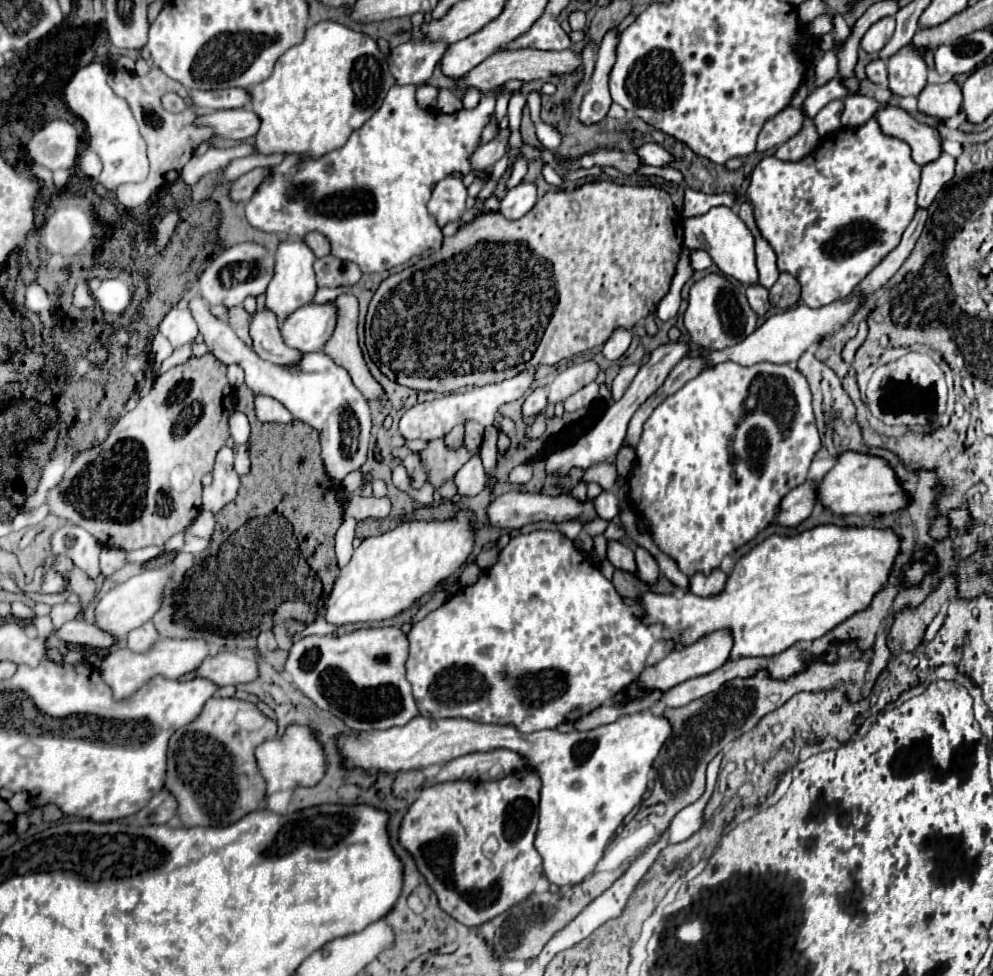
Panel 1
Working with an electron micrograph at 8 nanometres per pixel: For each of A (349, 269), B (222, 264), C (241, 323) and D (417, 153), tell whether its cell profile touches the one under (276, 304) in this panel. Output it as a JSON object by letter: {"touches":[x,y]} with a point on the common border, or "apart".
{"A":{"touches":[315,274]},"B":{"touches":[274,271]},"C":"apart","D":{"touches":[293,238]}}

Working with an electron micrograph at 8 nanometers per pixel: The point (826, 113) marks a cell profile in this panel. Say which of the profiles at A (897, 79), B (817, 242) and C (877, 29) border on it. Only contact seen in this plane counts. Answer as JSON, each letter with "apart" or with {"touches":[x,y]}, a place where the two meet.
{"A":"apart","B":{"touches":[830,132]},"C":"apart"}

